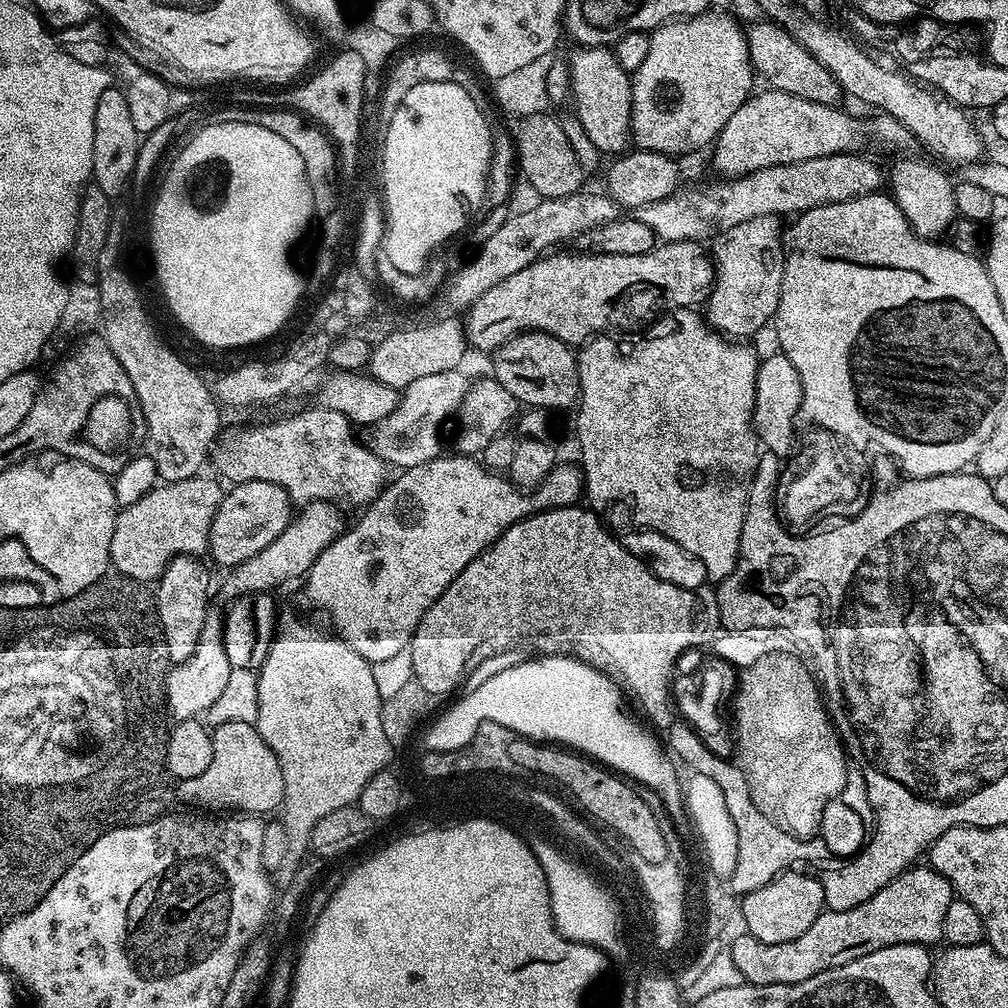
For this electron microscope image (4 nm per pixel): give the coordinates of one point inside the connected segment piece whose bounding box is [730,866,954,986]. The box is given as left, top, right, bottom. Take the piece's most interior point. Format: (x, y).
(910, 910)

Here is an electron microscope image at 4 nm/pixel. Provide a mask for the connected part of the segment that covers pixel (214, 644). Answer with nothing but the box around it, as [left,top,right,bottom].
[164,611,232,721]

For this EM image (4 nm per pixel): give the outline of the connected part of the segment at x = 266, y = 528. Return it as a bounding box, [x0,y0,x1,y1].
[208,482,294,570]

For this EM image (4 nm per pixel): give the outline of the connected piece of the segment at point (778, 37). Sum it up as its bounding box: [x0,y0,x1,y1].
[746,18,841,106]

